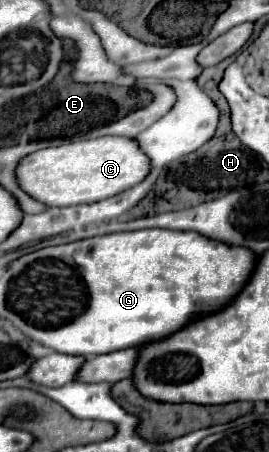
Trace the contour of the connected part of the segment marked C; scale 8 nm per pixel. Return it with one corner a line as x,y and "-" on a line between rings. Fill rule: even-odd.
97,137
41,149
39,153
27,155
17,167
21,189
49,207
103,201
139,185
149,173
151,159
143,153
139,143
129,137

